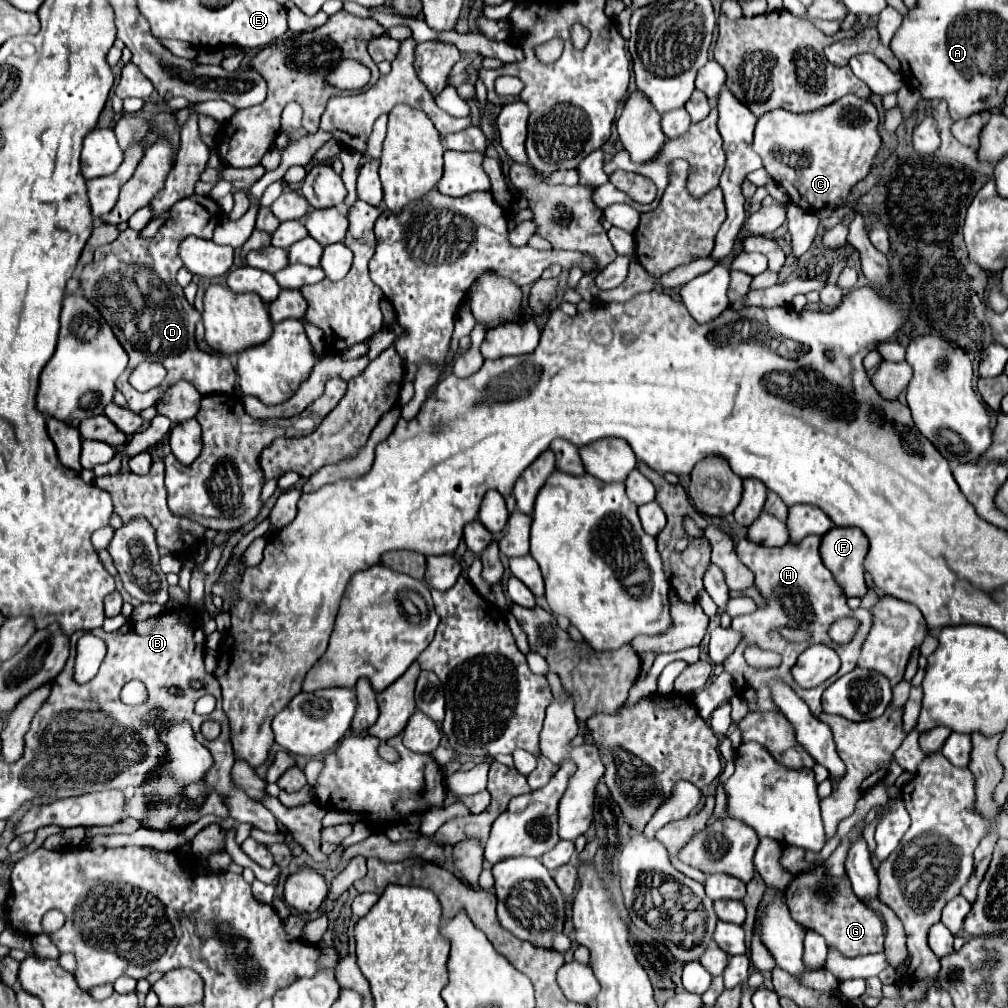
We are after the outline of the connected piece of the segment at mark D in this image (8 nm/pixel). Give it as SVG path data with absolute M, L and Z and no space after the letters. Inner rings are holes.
M191 195L179 199L171 207L169 219L161 225L155 237L141 239L137 231L123 231L111 245L97 249L95 261L83 267L79 277L83 295L97 303L101 317L113 327L117 339L129 355L129 365L125 373L117 379L117 389L125 395L131 411L141 413L143 409L155 405L165 387L173 385L179 379L189 381L201 395L211 393L233 393L235 391L235 369L231 361L223 355L211 355L201 351L195 343L195 325L201 319L201 313L187 303L183 289L177 285L175 275L183 267L179 257L179 245L185 237L197 235L201 239L211 239L213 229L221 221L221 213L215 201L205 201L207 197ZM107 255L119 255L117 265L107 261ZM121 297L121 299L117 299ZM151 299L151 323L139 323L145 307ZM141 361L157 361L167 369L163 387L147 393L135 391L127 377Z

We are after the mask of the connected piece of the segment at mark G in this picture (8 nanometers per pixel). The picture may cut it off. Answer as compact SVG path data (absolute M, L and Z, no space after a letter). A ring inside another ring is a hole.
M843 837L841 845L819 869L797 875L785 891L787 905L791 909L791 917L797 923L801 923L805 929L813 929L819 935L823 935L827 945L837 947L845 957L881 953L885 935L883 919L875 911L869 911L869 907L863 905L859 897L855 897L843 865L847 849L849 849L849 837Z

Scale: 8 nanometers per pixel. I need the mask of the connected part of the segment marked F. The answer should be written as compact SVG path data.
M831 527L821 537L821 559L835 575L835 581L841 585L847 597L863 597L867 593L863 579L863 559L867 549L867 537L857 527Z

